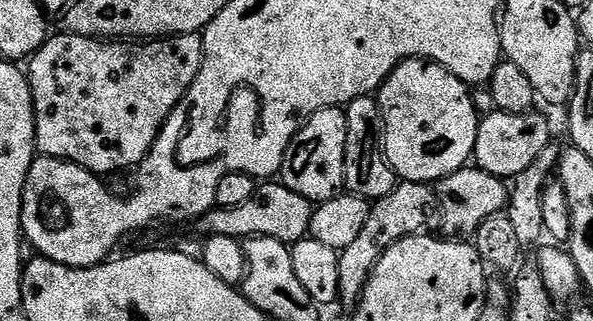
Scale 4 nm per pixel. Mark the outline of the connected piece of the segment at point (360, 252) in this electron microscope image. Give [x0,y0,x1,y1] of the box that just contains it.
[339,182,437,298]

